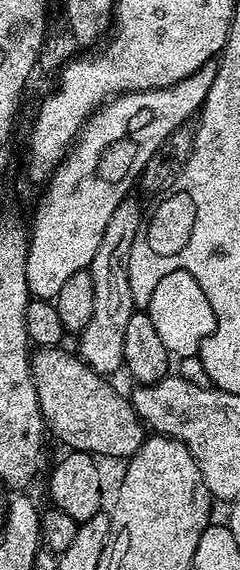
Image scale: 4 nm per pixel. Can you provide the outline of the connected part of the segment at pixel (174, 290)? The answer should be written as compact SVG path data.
M185 270L167 273L158 282L146 311L168 353L179 359L199 353L201 343L216 327L209 297L200 281Z

